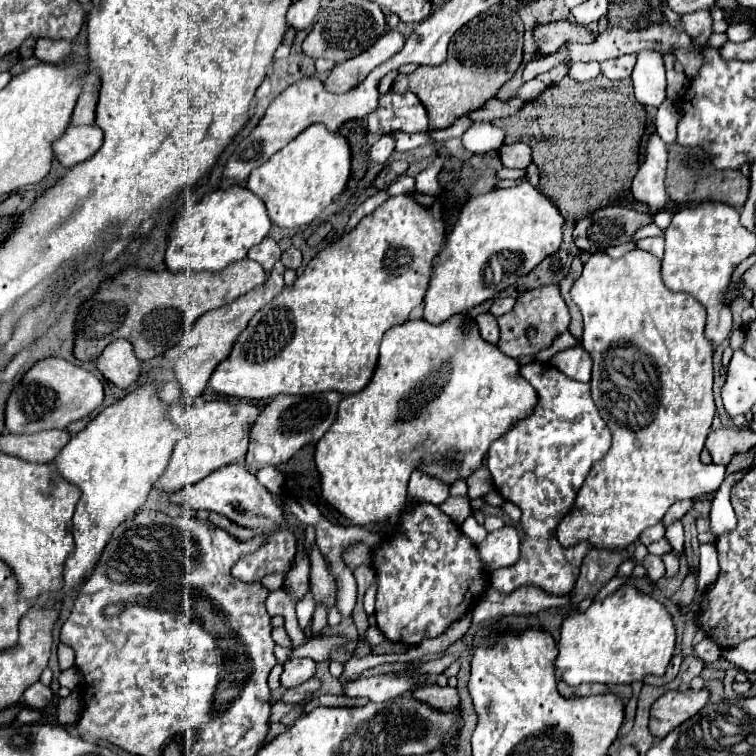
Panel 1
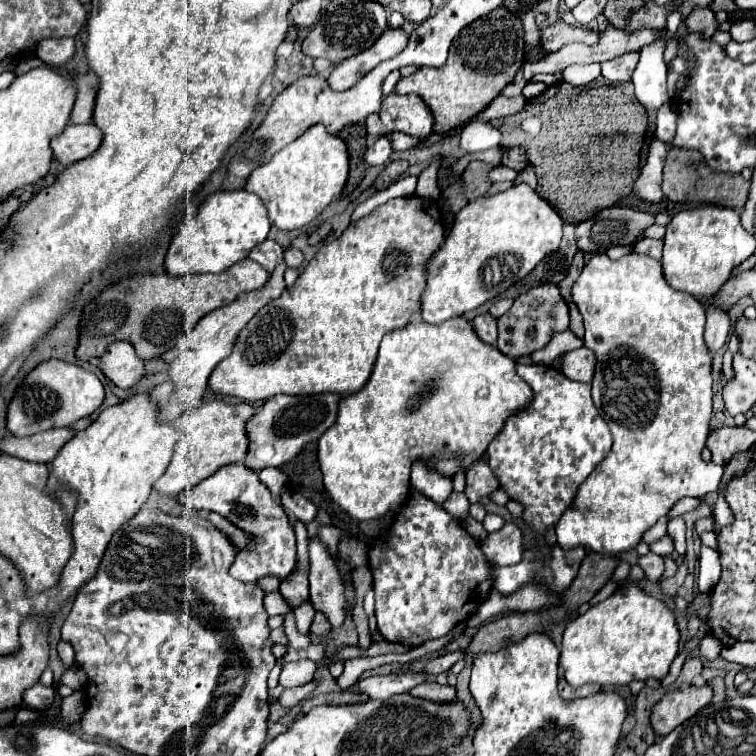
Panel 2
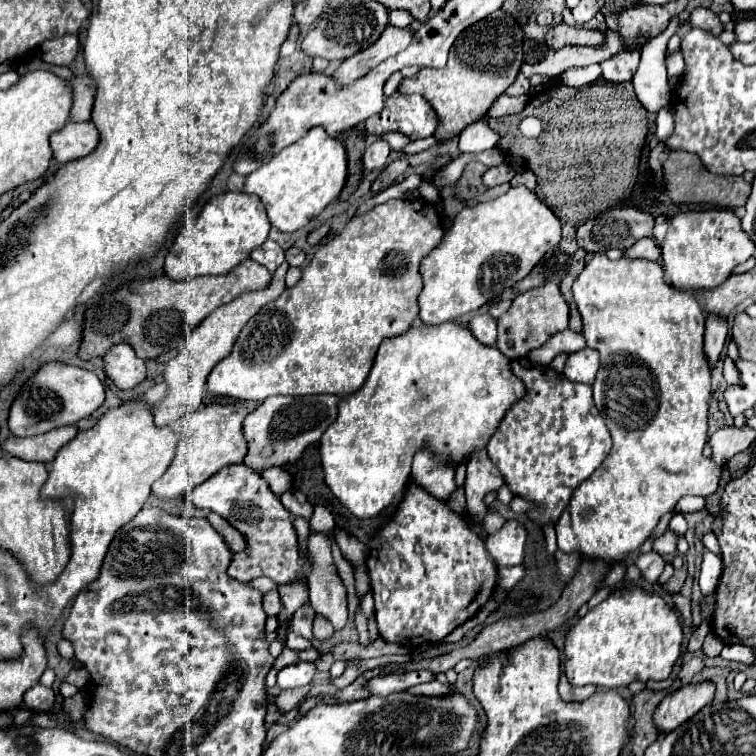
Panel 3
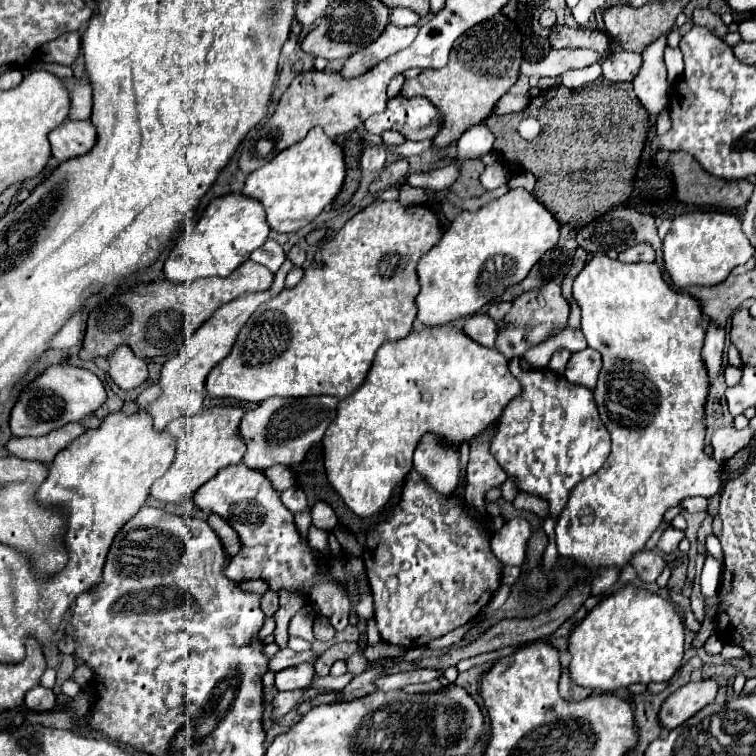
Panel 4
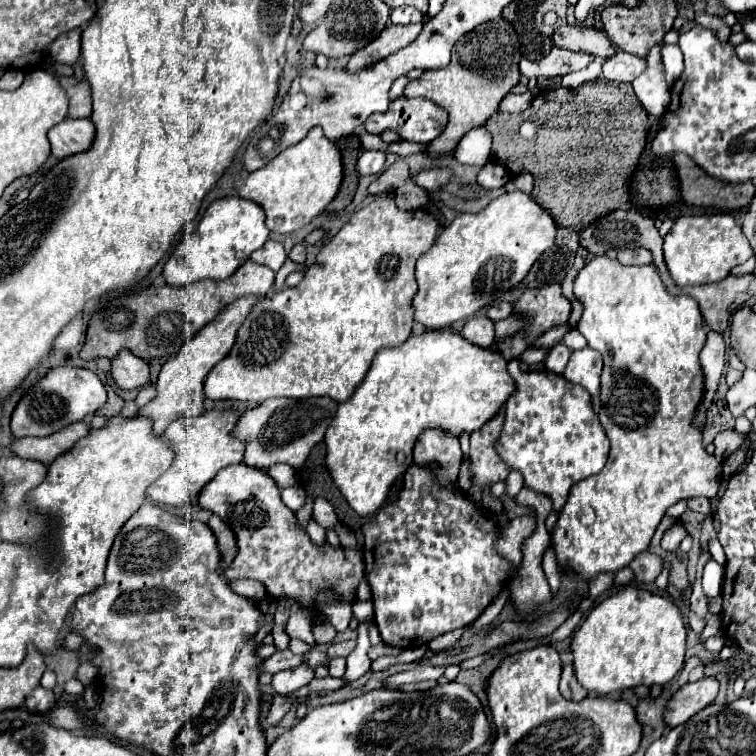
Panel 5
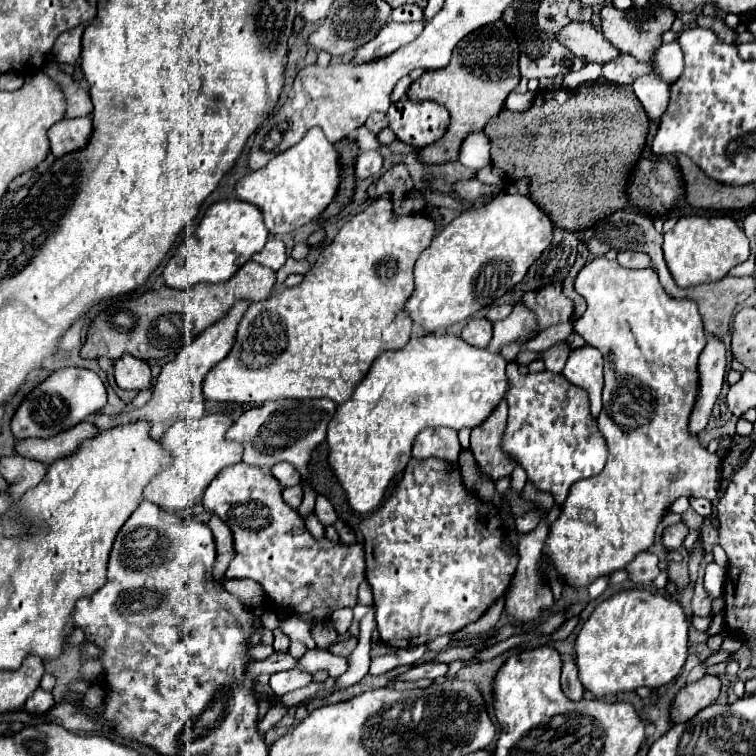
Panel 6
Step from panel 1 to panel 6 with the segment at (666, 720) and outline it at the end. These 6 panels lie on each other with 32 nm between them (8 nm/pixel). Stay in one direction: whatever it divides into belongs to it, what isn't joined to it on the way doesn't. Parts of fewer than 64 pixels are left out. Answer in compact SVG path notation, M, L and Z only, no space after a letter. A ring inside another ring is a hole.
M704 676L692 684L686 684L670 704L670 722L680 724L690 720L696 712L716 702L720 694L720 680L716 676Z

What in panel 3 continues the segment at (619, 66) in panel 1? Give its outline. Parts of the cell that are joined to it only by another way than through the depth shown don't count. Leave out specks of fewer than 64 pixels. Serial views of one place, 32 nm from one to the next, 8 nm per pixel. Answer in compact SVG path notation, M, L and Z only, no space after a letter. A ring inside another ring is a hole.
M638 50L620 52L620 54L616 54L610 60L600 64L602 66L602 78L606 78L608 82L630 82L634 72L636 72L638 62L640 62Z

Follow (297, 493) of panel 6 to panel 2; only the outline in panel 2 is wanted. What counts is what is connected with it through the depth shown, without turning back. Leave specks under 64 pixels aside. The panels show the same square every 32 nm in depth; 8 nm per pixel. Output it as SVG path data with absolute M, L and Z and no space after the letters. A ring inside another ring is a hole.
M286 492L282 496L282 506L288 512L288 516L294 516L296 520L302 520L304 524L314 522L316 514L318 514L318 508L310 500L306 500L304 496L300 496L300 494Z

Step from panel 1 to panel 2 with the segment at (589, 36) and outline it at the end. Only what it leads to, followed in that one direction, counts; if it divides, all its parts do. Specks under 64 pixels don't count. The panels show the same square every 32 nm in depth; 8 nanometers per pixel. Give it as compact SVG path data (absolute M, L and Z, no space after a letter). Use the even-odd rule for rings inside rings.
M564 20L544 26L540 30L540 46L546 52L556 52L568 42L582 42L582 44L596 44L598 42L598 32L592 32L588 28L580 26L570 26Z

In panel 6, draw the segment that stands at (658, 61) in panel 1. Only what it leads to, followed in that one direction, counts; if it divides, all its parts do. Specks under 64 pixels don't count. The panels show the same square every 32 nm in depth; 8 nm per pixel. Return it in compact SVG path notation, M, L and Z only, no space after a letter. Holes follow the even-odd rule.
M654 56L650 58L650 66L652 70L640 78L636 78L632 82L634 94L638 96L638 100L642 102L646 114L652 120L658 120L664 110L668 108L668 100L670 100L670 86L664 84L664 80L654 72Z

